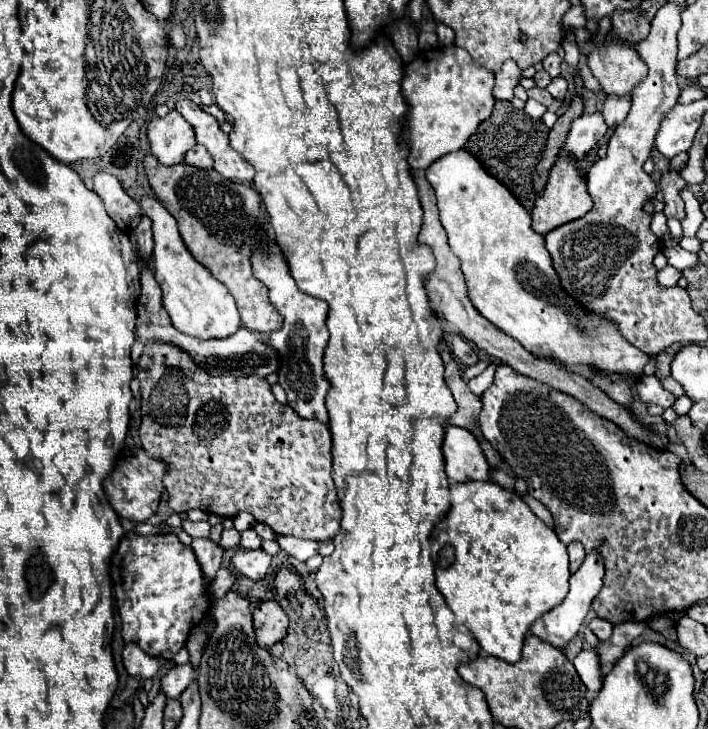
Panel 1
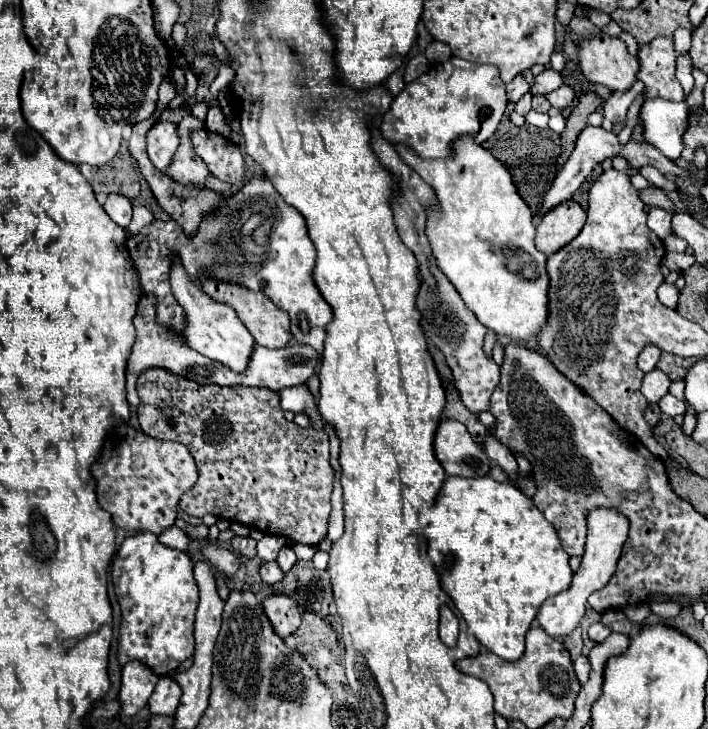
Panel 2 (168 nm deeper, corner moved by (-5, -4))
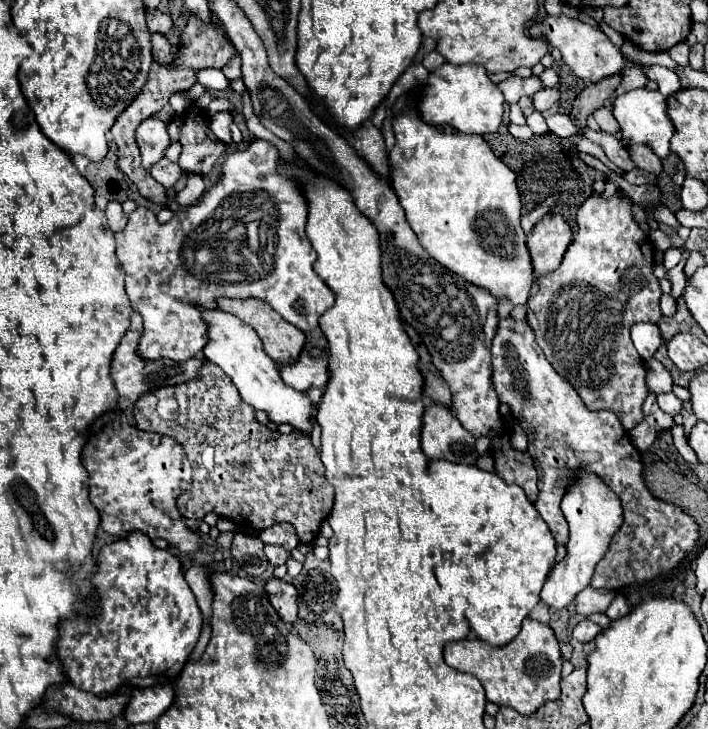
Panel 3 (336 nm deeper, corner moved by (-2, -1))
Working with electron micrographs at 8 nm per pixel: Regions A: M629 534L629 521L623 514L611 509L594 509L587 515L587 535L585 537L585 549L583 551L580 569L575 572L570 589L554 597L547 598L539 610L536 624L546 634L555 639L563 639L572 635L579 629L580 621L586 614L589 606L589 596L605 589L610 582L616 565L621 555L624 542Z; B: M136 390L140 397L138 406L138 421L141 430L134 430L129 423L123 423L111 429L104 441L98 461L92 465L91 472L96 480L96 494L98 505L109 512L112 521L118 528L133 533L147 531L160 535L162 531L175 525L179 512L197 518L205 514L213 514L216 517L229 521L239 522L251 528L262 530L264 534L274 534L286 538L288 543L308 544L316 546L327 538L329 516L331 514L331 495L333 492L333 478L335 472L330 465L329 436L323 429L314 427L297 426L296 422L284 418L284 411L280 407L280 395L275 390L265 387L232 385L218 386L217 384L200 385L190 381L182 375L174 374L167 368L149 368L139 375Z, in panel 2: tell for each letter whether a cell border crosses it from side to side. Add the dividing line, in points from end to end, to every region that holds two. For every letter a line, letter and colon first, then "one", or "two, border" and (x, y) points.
A: one
B: two, border (140, 431), (156, 439), (178, 441), (195, 463), (197, 479), (179, 498), (180, 511)

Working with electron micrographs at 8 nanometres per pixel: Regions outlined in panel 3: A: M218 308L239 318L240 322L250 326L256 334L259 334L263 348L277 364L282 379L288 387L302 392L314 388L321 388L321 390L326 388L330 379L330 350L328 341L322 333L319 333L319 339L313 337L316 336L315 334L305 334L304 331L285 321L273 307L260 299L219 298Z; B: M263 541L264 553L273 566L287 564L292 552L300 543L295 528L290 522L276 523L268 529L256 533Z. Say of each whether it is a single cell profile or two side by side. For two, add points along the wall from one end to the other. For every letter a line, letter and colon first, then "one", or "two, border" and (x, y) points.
A: two, border (307, 335), (298, 358), (292, 364), (277, 365)
B: two, border (264, 544), (279, 544), (291, 552)

